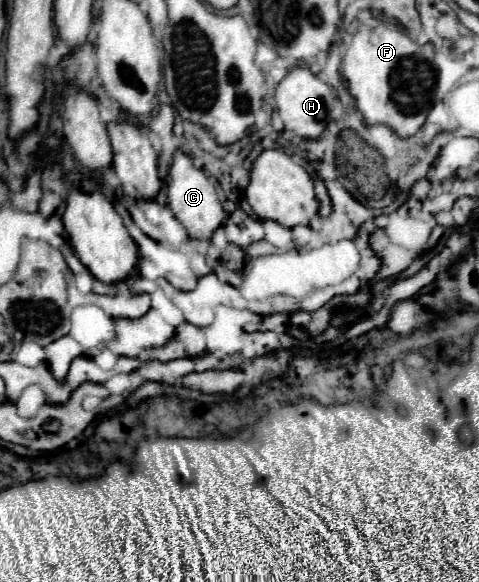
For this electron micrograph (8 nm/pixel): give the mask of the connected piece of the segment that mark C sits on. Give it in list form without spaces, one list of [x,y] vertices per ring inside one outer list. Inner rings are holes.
[[[182,150],[174,152],[174,160],[168,172],[166,186],[168,186],[168,206],[172,208],[174,216],[182,222],[182,226],[188,230],[188,234],[200,240],[210,238],[212,232],[222,224],[226,214],[222,210],[214,184],[208,180],[208,176],[200,168],[192,164],[192,158],[184,154]]]

